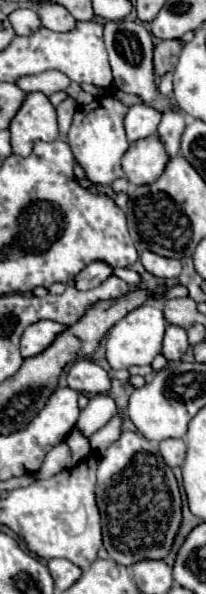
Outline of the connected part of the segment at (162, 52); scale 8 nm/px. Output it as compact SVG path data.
M165 40L165 42L159 42L159 44L155 46L153 66L155 66L155 76L157 76L157 78L165 76L167 72L171 72L171 70L175 68L179 52L181 52L179 40Z

